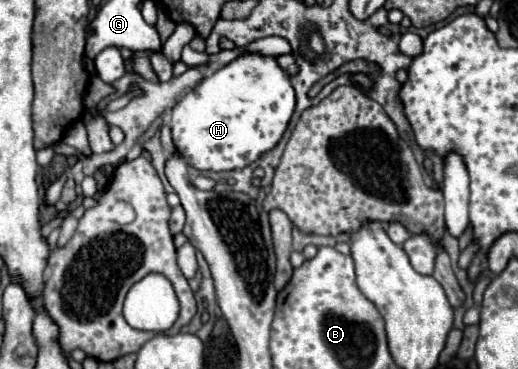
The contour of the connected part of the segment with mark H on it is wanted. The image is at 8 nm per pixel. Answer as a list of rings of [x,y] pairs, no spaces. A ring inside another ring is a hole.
[[[244,53],[230,61],[226,67],[202,79],[176,107],[172,109],[172,141],[176,151],[184,161],[200,171],[232,171],[252,165],[262,153],[270,151],[282,137],[288,127],[288,121],[294,113],[294,89],[290,85],[290,75],[278,65],[276,57],[262,57],[258,53]]]

